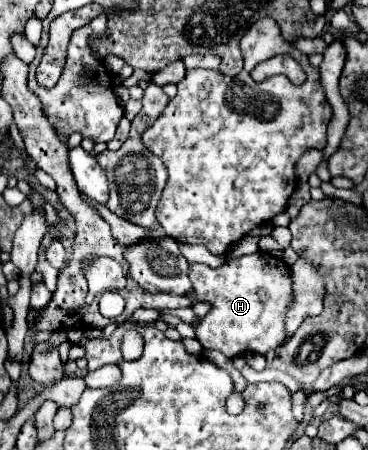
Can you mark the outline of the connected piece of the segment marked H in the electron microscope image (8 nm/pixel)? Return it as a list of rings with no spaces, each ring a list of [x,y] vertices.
[[[256,251],[212,269],[208,265],[190,265],[190,281],[198,301],[212,305],[210,313],[196,329],[196,339],[204,349],[222,351],[226,357],[268,353],[284,341],[284,313],[292,299],[292,277],[288,265],[266,253]]]

